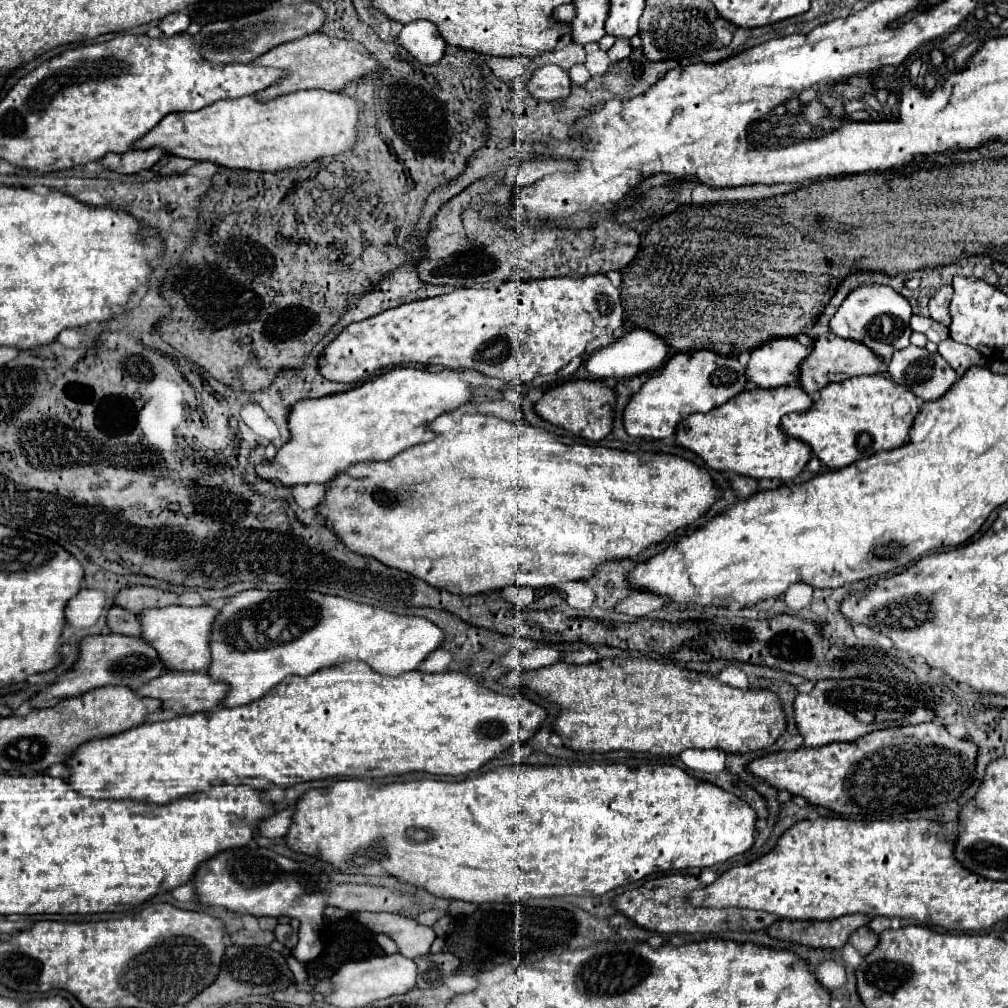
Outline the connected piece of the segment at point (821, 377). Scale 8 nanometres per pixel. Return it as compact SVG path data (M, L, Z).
M826 333L814 341L814 351L810 359L806 359L806 365L802 365L800 385L812 399L816 399L820 389L824 389L830 383L840 383L846 381L848 377L858 377L858 375L878 375L882 367L884 361L878 355L874 355L874 351L870 351L866 345L854 343L852 339L842 339L834 333Z

